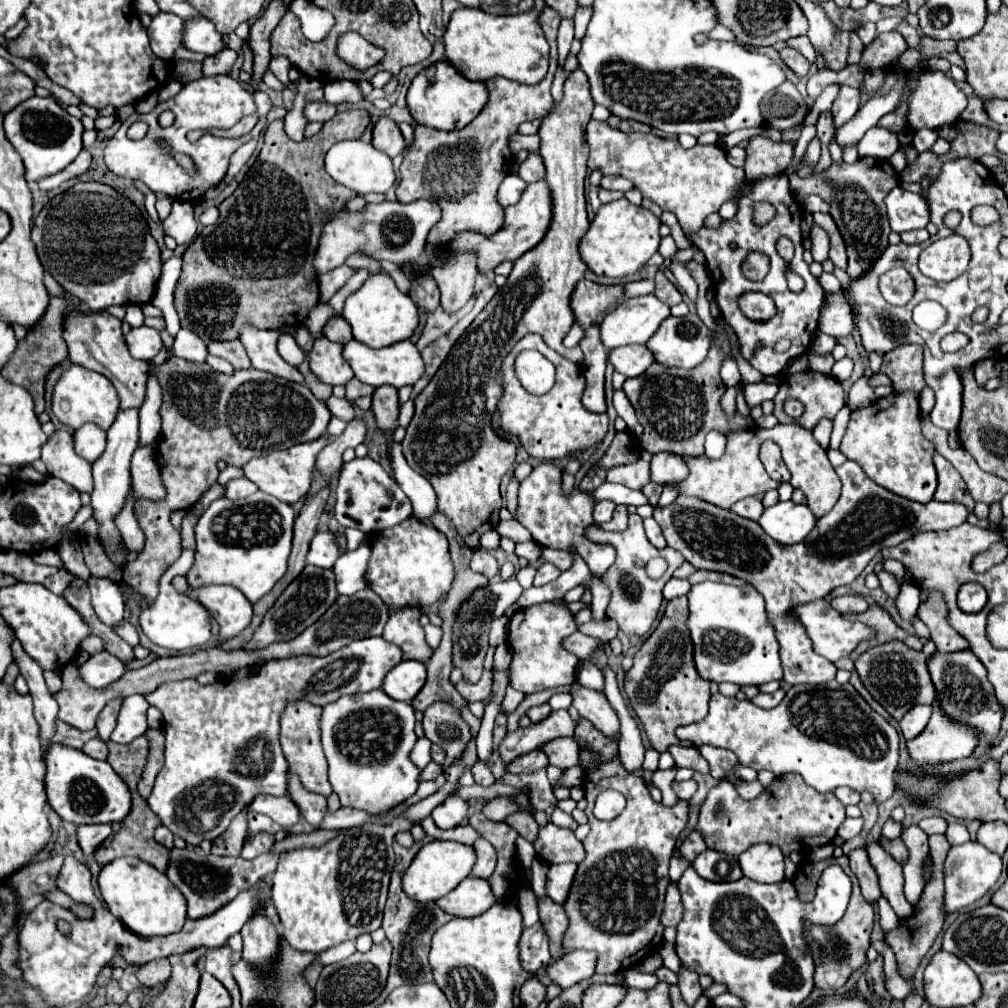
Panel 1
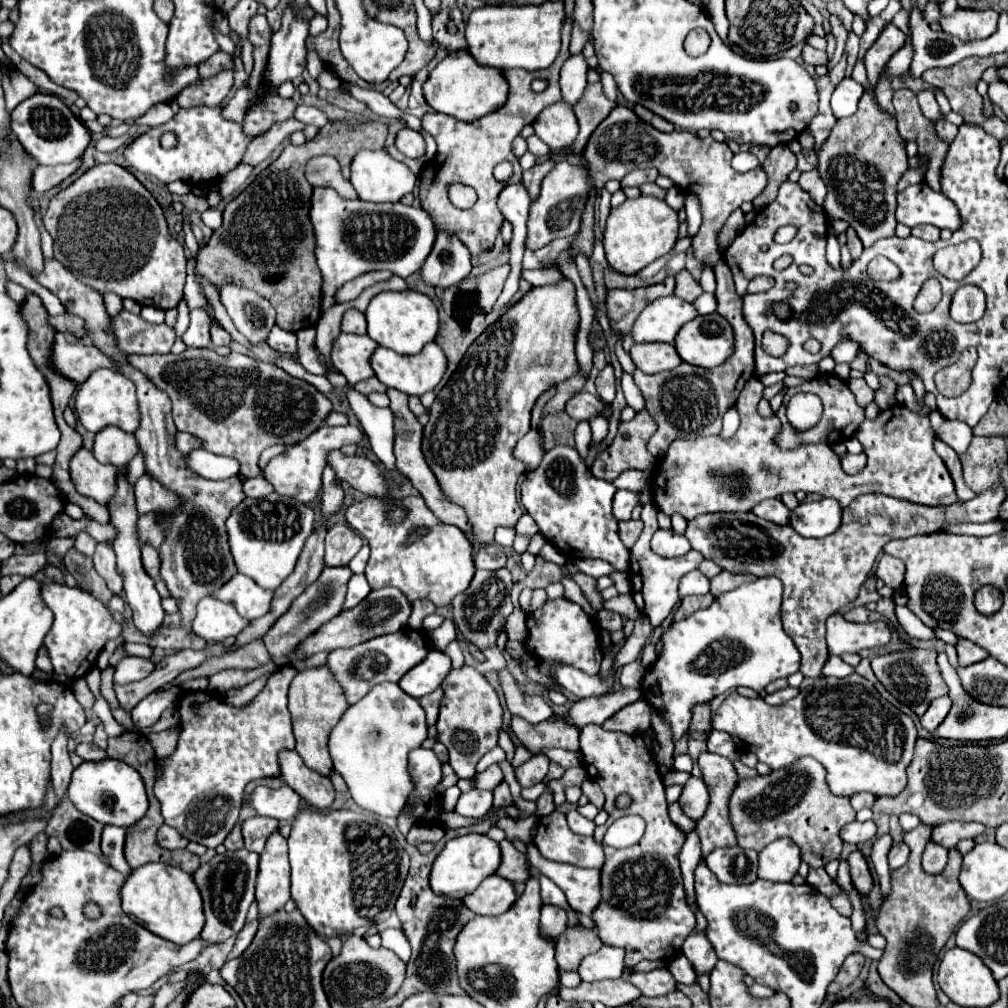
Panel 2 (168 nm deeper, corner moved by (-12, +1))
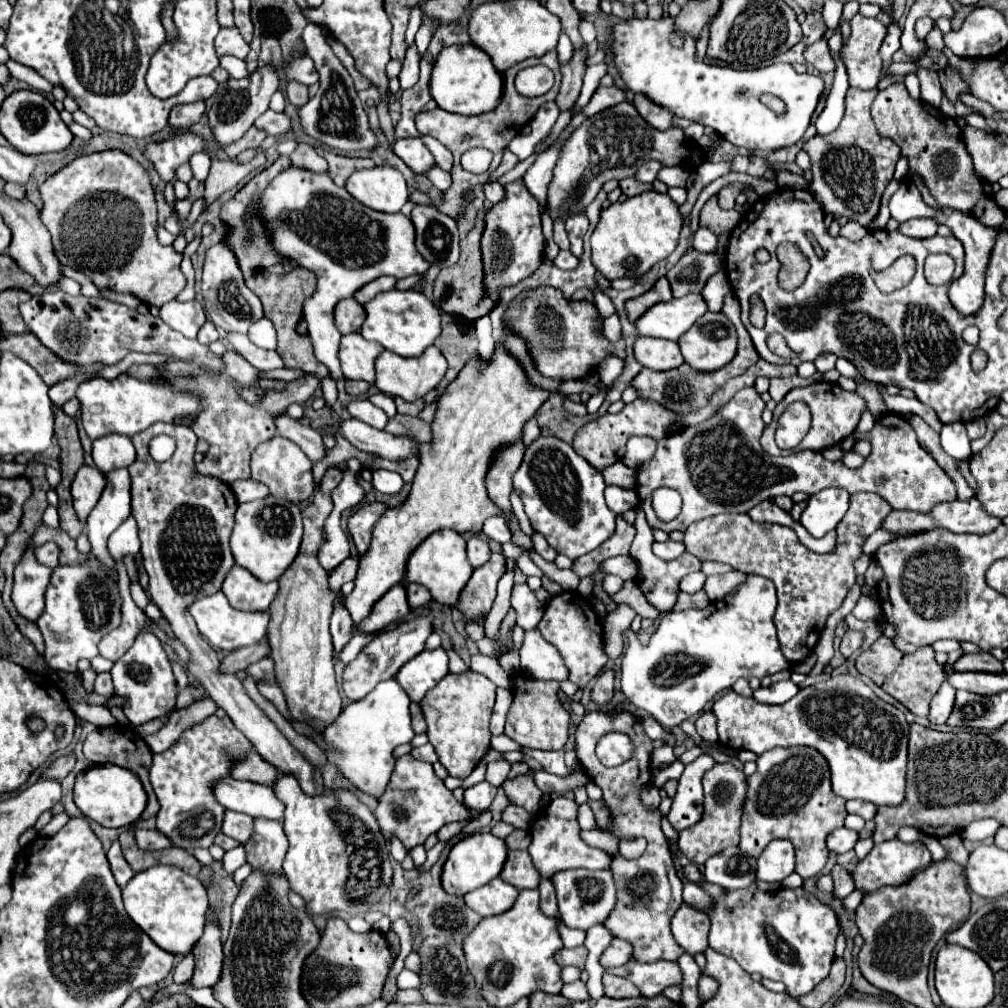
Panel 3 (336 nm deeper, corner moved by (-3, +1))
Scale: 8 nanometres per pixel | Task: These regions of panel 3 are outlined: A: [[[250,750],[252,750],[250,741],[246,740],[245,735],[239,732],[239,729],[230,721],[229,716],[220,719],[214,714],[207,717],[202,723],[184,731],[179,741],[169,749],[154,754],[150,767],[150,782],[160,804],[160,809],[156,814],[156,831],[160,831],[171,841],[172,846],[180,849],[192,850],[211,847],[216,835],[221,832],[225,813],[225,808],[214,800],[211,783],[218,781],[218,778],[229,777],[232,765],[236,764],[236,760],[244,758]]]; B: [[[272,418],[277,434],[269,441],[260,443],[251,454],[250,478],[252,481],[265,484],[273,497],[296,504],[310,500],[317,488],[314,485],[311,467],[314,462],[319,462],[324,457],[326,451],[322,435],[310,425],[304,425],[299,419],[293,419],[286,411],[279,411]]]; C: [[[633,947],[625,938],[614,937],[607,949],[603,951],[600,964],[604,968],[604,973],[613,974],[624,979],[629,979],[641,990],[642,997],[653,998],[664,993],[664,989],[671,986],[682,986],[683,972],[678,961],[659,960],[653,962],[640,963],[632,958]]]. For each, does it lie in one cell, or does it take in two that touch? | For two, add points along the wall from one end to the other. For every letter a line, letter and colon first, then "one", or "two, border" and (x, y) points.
A: one
B: two, border (277, 435), (290, 439), (313, 462)
C: two, border (631, 958), (618, 966), (604, 968)

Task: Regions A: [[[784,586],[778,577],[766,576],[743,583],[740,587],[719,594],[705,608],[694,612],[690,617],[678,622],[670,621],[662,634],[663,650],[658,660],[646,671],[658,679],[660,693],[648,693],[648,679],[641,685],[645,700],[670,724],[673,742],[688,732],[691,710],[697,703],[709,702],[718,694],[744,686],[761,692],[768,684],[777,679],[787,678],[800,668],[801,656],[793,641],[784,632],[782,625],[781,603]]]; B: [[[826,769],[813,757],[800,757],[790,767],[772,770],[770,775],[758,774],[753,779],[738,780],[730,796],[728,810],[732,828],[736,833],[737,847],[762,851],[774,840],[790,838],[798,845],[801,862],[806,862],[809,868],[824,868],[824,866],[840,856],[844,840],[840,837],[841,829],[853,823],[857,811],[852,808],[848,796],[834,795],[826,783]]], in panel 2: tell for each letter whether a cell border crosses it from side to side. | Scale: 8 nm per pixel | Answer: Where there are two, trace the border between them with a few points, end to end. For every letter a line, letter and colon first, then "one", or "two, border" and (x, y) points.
A: one
B: one

